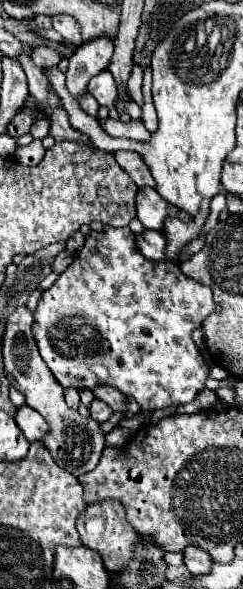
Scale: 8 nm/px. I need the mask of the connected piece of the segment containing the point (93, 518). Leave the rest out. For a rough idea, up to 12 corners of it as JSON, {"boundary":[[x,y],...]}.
{"boundary":[[117,501],[87,505],[81,543],[109,573],[129,563],[139,533]]}

